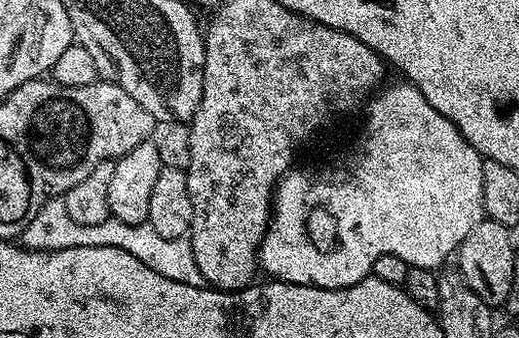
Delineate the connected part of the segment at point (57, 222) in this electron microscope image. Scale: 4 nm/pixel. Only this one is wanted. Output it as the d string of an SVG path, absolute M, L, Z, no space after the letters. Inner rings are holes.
M49 197L41 207L41 211L33 215L33 223L29 223L21 235L21 244L24 249L37 251L53 251L69 247L121 247L121 251L129 251L129 255L141 259L145 267L157 271L157 275L165 275L165 279L190 285L204 284L201 270L197 267L197 259L193 257L193 247L187 237L164 239L162 235L157 235L157 231L153 231L149 223L130 225L114 219L97 223L97 227L78 225L73 223L62 197Z

